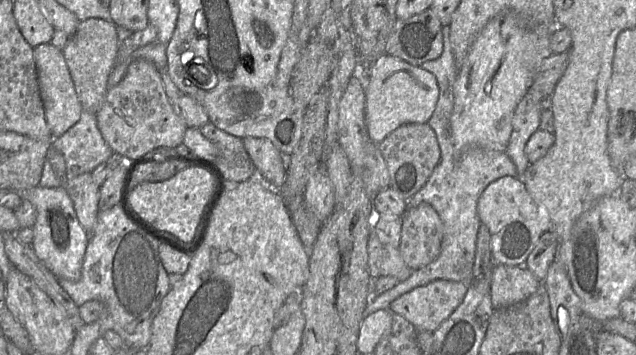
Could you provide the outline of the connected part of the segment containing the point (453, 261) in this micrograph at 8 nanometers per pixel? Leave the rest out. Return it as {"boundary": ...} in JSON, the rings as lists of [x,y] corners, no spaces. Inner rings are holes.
{"boundary":[[[449,25],[443,27],[442,33],[443,51],[441,55],[421,65],[421,68],[436,77],[439,87],[436,107],[427,124],[436,134],[441,157],[428,181],[409,202],[410,205],[414,206],[427,203],[440,216],[444,225],[441,251],[434,261],[418,270],[414,270],[407,280],[379,295],[371,295],[363,311],[363,318],[378,310],[388,309],[390,304],[401,295],[435,280],[442,279],[470,284],[474,280],[476,242],[481,225],[477,212],[479,197],[494,181],[504,176],[519,177],[515,164],[505,152],[481,148],[459,151],[454,146],[450,131],[450,117],[454,105],[454,83],[457,76],[457,65],[450,42]]]}

